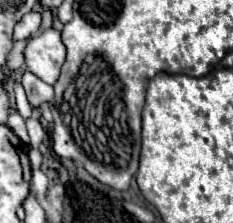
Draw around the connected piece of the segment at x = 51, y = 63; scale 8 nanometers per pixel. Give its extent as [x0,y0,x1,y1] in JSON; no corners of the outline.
[25,29,65,85]

